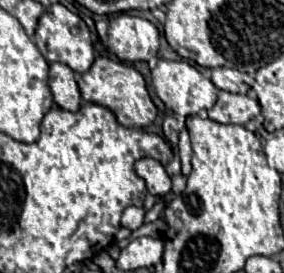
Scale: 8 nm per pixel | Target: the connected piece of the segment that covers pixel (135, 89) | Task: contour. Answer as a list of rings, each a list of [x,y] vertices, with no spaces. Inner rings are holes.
[[[97,57],[93,67],[83,73],[77,83],[85,103],[97,103],[101,107],[107,107],[117,117],[117,123],[123,127],[149,127],[157,117],[157,107],[147,93],[143,75],[129,63],[113,61],[109,57]]]

